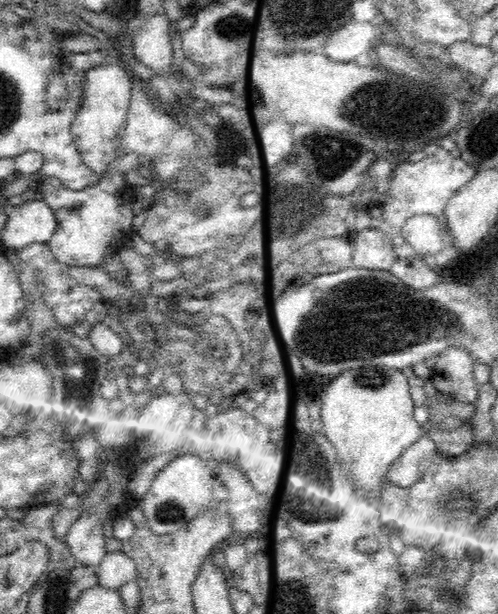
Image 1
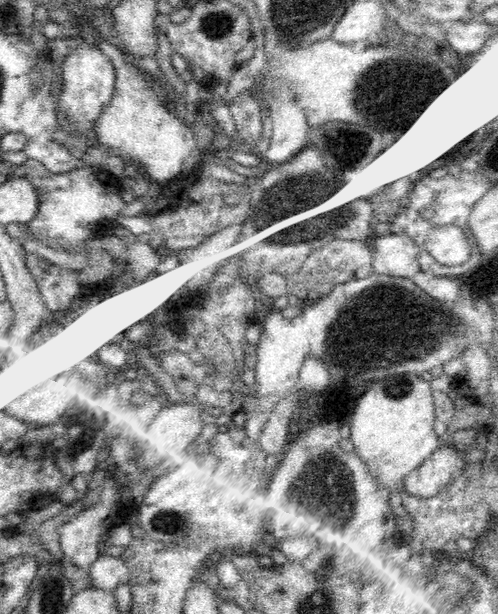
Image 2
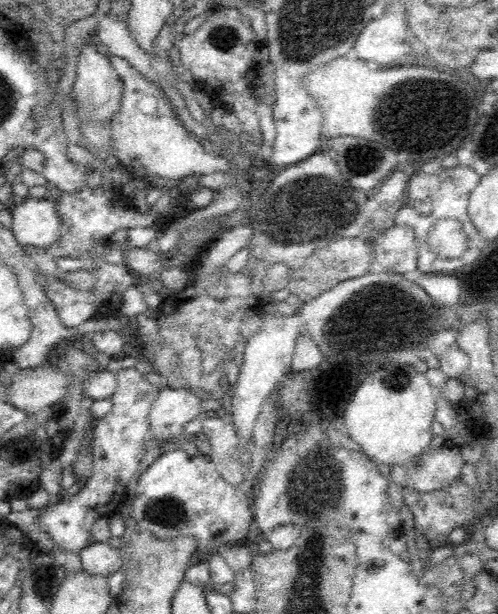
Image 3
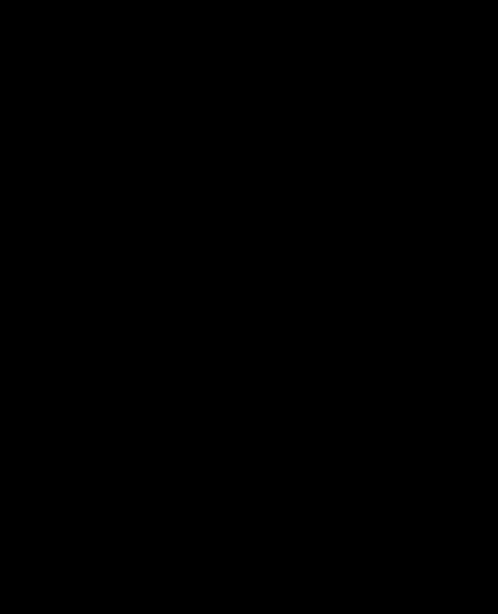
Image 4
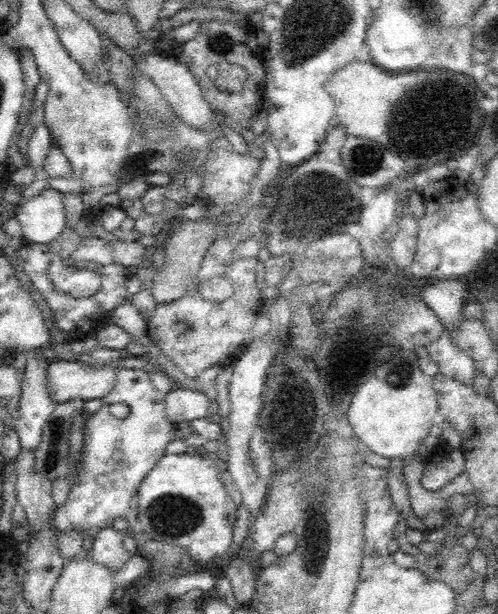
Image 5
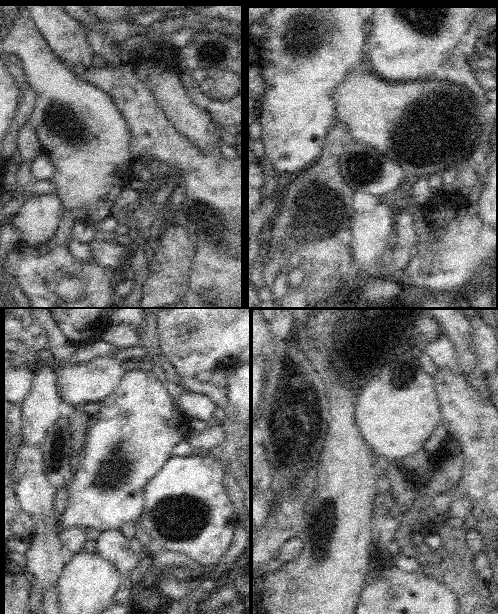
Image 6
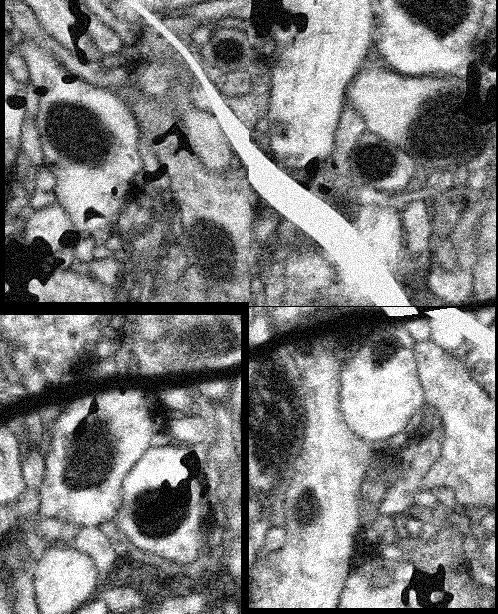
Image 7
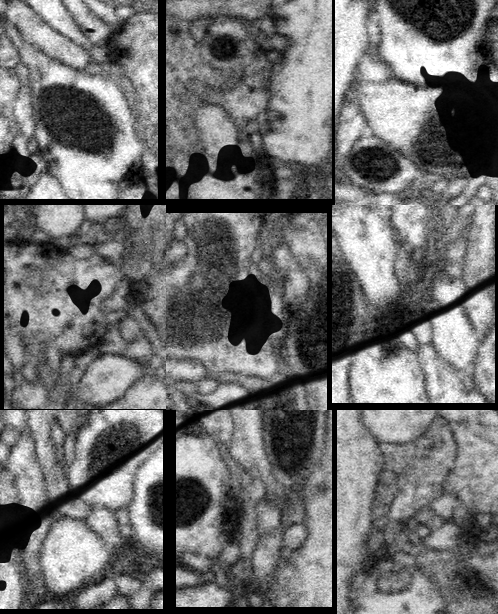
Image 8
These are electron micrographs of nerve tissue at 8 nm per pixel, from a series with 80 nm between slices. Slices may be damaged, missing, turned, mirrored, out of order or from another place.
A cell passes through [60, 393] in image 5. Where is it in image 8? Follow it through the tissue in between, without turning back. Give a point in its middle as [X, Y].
[111, 376]

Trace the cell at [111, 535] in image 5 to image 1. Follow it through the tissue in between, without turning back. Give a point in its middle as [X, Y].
[116, 569]

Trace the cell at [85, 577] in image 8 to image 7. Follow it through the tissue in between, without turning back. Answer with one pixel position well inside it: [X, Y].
[64, 579]

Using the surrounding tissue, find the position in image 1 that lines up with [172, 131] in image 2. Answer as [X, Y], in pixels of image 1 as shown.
[180, 135]

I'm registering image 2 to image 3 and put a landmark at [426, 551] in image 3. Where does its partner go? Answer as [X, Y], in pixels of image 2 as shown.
[429, 559]

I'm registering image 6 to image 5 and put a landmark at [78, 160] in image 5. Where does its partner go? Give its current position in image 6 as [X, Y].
[70, 165]

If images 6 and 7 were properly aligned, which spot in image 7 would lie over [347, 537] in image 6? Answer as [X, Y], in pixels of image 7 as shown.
[330, 526]

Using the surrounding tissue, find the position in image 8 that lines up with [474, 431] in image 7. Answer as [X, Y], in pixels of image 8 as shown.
[487, 446]

